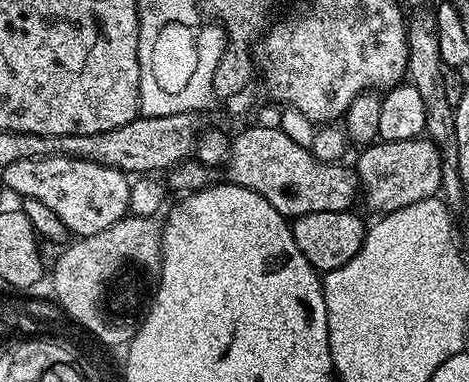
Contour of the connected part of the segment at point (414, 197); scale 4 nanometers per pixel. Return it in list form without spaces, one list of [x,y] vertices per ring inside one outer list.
[[[414,137],[413,140],[376,140],[368,144],[353,162],[355,174],[359,176],[361,201],[364,201],[375,215],[392,213],[409,203],[436,196],[441,189],[443,164],[439,158],[439,146],[430,139]]]

